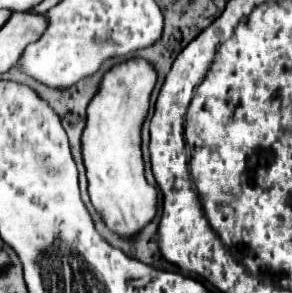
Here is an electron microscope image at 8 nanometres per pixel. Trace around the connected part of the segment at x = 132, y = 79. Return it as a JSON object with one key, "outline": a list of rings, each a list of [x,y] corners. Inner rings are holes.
{"outline":[[[130,58],[112,66],[88,104],[88,122],[82,134],[82,156],[88,176],[88,194],[102,222],[114,234],[132,238],[156,216],[156,188],[144,178],[140,130],[148,116],[156,70],[144,58]]]}

